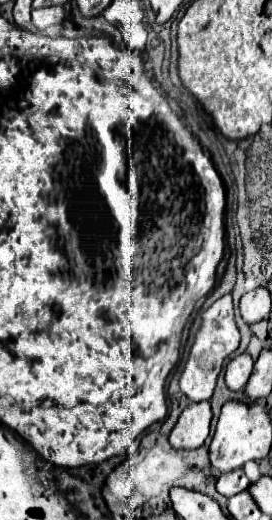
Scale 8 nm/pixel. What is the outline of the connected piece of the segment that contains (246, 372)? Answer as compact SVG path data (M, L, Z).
M241 354L227 364L225 382L231 390L243 390L251 372L253 372L253 358L249 354Z

